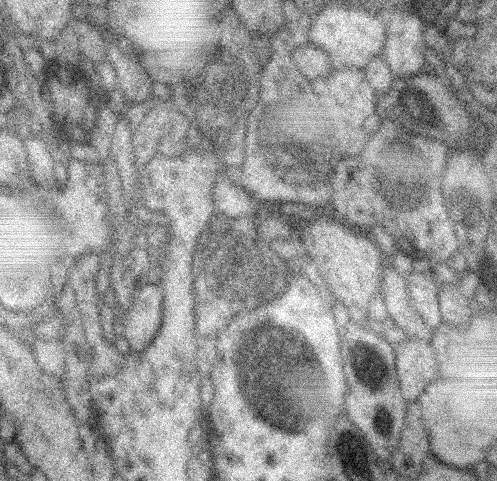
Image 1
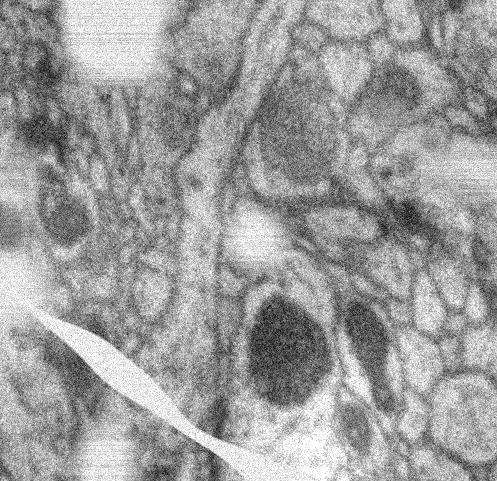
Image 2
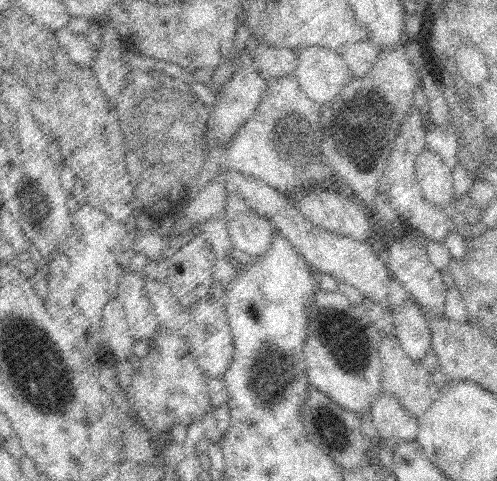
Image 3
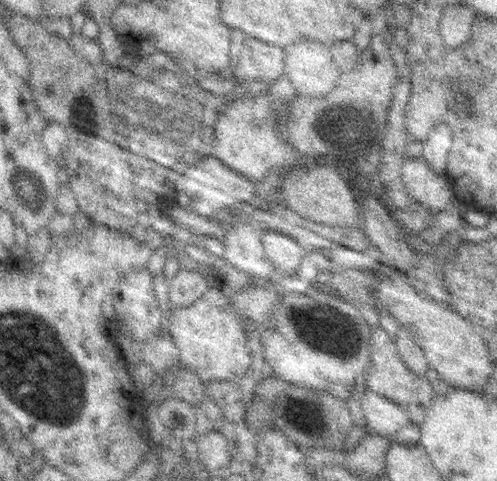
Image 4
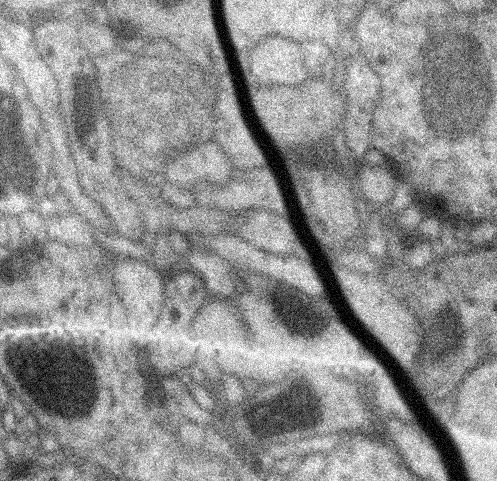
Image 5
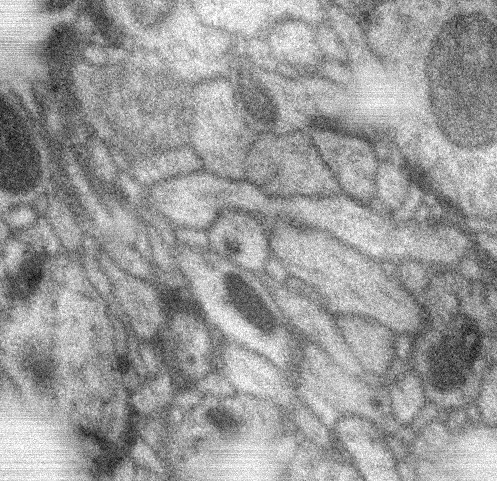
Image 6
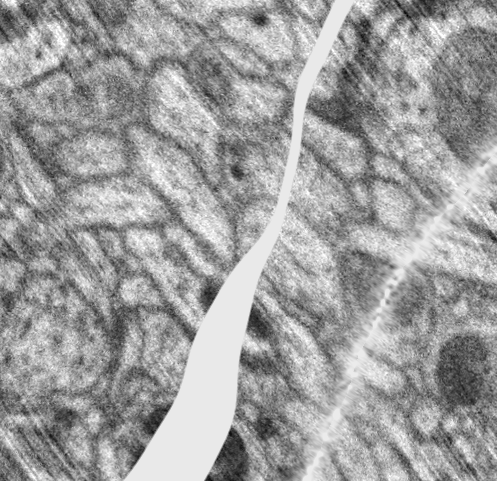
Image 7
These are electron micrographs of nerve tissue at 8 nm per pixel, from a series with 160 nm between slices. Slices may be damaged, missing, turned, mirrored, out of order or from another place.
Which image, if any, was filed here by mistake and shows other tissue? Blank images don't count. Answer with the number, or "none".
none

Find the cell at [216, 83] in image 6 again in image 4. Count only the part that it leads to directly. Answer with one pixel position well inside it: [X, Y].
[244, 136]

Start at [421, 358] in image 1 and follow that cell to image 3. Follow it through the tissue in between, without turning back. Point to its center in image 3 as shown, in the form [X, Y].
[410, 383]

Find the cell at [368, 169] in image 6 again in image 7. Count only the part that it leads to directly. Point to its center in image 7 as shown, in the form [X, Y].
[342, 149]

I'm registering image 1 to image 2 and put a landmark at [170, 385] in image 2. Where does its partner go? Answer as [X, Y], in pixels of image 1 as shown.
[162, 396]

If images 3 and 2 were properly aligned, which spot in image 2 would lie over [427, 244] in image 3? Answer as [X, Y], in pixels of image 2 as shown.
[440, 226]

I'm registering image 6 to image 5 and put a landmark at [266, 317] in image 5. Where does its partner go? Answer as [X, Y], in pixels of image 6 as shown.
[259, 326]

